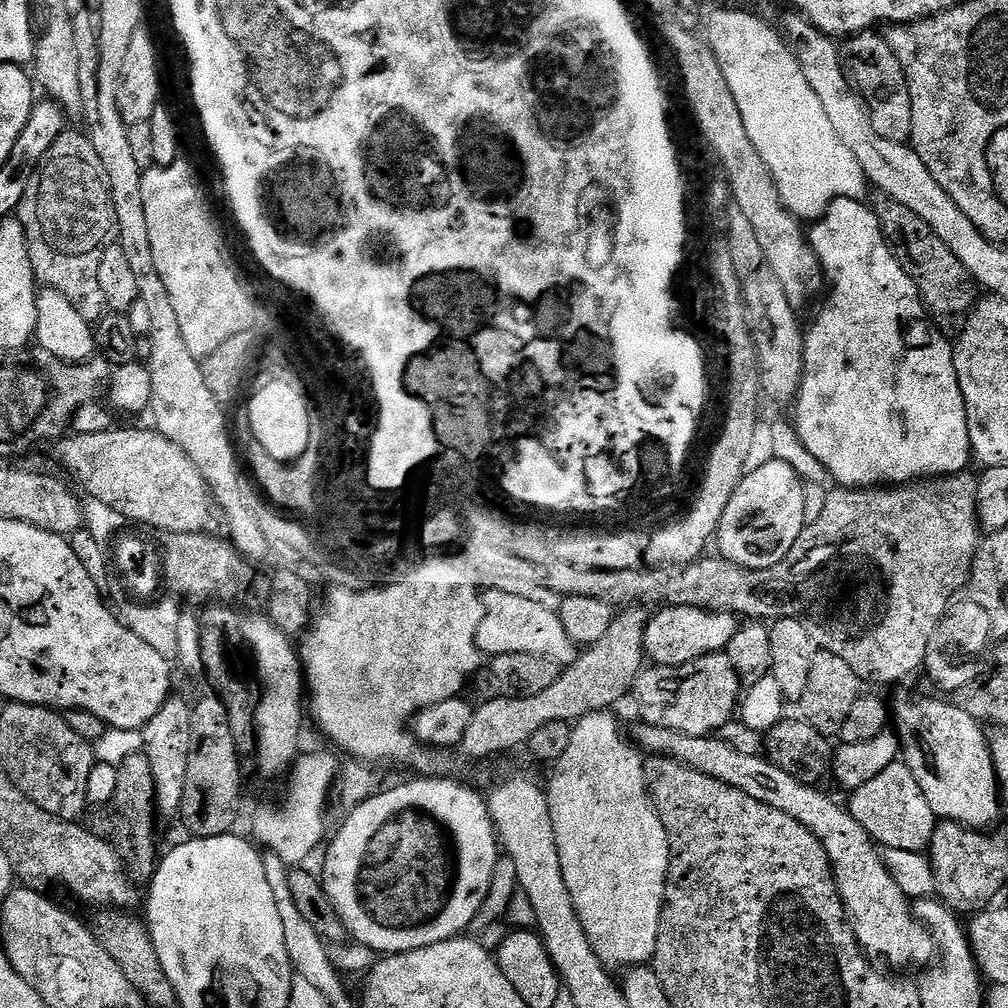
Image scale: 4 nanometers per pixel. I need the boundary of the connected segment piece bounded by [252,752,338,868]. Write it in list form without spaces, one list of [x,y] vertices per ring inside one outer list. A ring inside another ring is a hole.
[[[307,752],[301,753],[293,764],[290,775],[290,790],[288,796],[280,808],[274,806],[262,807],[252,820],[253,837],[257,843],[266,850],[278,855],[282,862],[289,868],[294,868],[302,863],[320,844],[326,830],[326,806],[330,804],[331,789],[335,783],[335,776],[338,771],[338,760],[328,752]]]

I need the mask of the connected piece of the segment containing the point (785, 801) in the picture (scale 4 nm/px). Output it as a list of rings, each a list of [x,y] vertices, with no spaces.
[[[636,722],[632,732],[630,728],[630,739],[641,753],[665,756],[674,762],[682,762],[682,766],[690,766],[690,770],[698,770],[698,774],[710,774],[710,778],[718,778],[720,782],[726,782],[726,786],[734,786],[734,790],[750,794],[754,802],[762,802],[766,806],[774,806],[774,810],[782,810],[782,814],[790,814],[790,818],[810,829],[826,850],[832,877],[836,879],[836,889],[844,899],[844,909],[848,912],[856,940],[869,957],[885,960],[892,970],[912,968],[915,964],[927,965],[931,956],[933,959],[931,932],[916,919],[909,897],[905,896],[898,882],[894,882],[876,841],[862,830],[862,826],[858,826],[843,803],[831,800],[826,793],[819,792],[819,787],[798,782],[798,778],[786,774],[786,770],[774,766],[767,755],[742,754],[734,750],[730,742],[715,735],[691,736],[682,734],[682,730],[666,730],[666,726]]]

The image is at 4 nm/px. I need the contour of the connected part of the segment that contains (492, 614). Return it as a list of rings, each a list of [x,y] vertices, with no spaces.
[[[496,588],[493,592],[483,593],[484,613],[476,635],[481,653],[488,658],[507,652],[534,654],[545,656],[547,660],[553,660],[561,666],[573,664],[578,655],[578,648],[570,634],[566,634],[566,626],[562,626],[559,611],[538,606],[538,602],[530,602],[530,598],[522,598],[519,591],[508,591],[512,592],[503,592],[502,589]]]

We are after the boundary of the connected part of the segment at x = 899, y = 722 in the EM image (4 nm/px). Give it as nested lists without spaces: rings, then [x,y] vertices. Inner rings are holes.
[[[922,698],[895,706],[894,731],[900,738],[902,762],[914,774],[937,819],[979,830],[991,829],[997,823],[1002,801],[988,736],[983,730],[978,720],[951,701]]]

